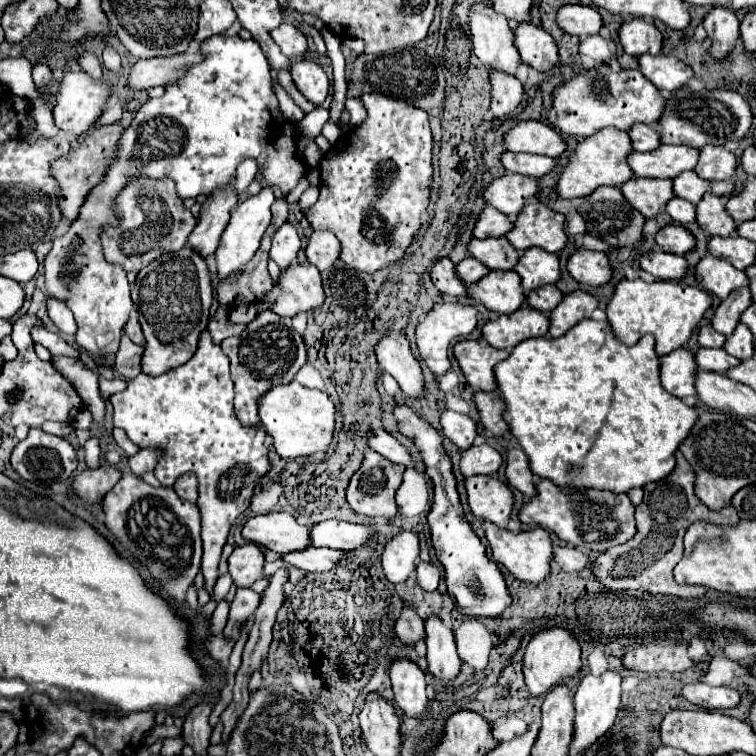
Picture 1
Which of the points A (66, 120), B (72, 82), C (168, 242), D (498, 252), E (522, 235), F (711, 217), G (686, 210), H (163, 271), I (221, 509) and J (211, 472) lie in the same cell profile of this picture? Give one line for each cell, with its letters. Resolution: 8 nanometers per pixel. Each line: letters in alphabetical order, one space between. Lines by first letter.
A B
C
D
E
F
G
H
I J

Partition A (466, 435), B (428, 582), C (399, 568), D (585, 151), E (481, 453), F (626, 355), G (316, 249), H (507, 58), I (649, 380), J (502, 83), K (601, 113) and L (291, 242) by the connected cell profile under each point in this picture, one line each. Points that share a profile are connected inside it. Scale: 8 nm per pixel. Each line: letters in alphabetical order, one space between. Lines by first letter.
A
B
C
D
E
F I
G
H
J
K
L

